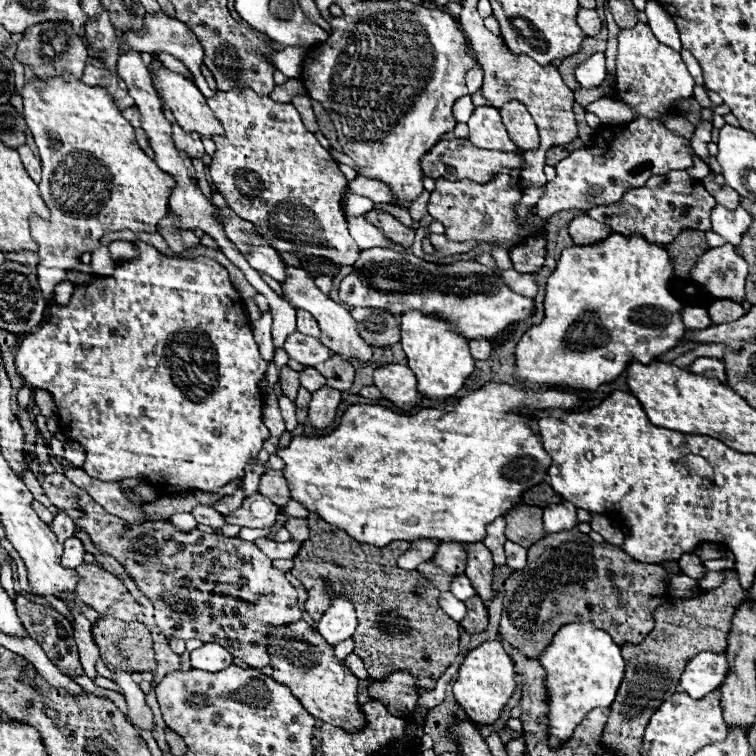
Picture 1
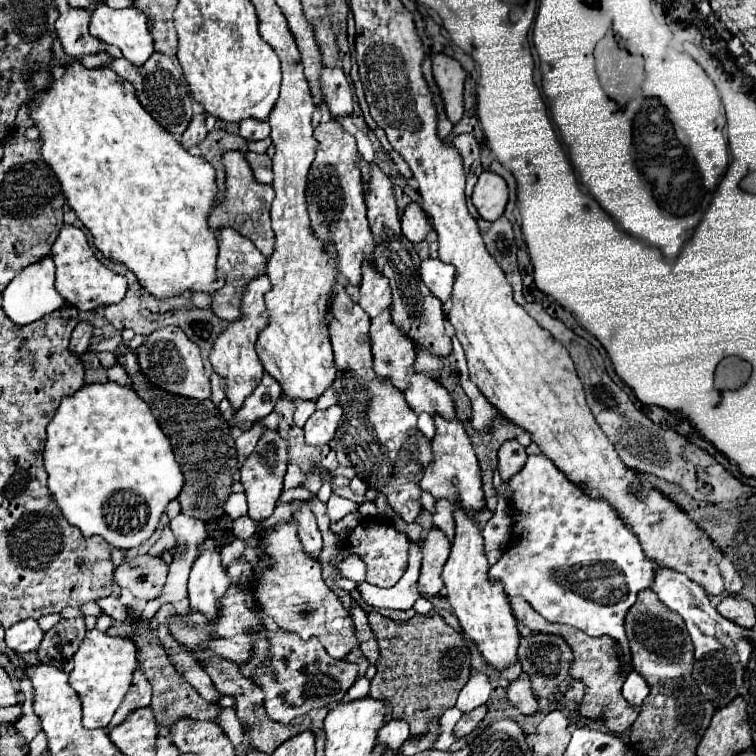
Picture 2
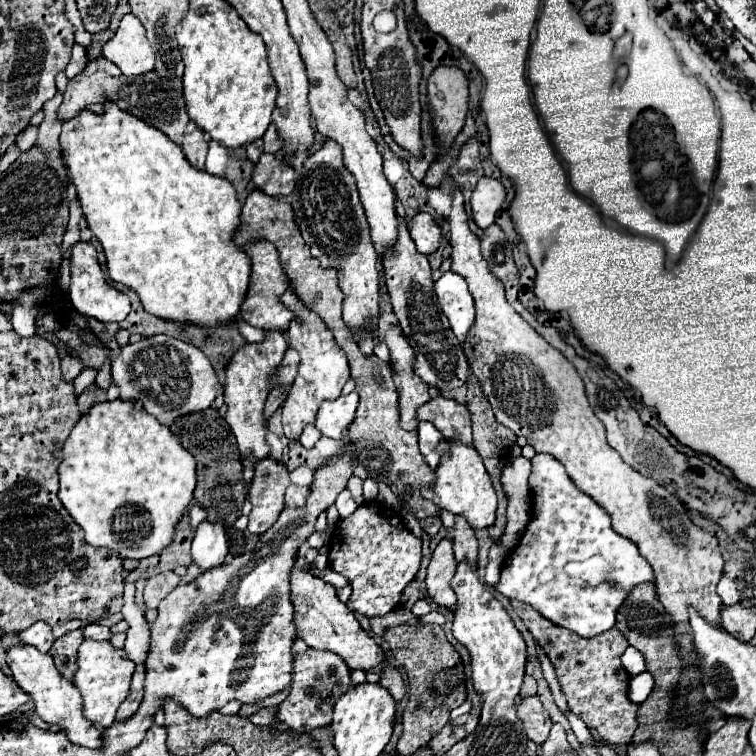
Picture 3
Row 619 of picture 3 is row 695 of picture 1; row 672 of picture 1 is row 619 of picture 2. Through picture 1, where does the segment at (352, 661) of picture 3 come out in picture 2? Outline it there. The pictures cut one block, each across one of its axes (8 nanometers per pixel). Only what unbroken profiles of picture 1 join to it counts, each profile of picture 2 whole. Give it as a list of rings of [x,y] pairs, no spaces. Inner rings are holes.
[[[286,522],[270,528],[262,536],[262,556],[252,562],[252,568],[258,568],[264,556],[276,560],[276,568],[264,568],[258,572],[258,602],[264,612],[286,632],[298,634],[302,640],[318,638],[326,652],[342,660],[346,654],[358,648],[358,640],[354,634],[354,622],[350,612],[342,606],[340,598],[326,586],[322,578],[320,562],[306,556],[302,544],[296,534],[296,522]]]

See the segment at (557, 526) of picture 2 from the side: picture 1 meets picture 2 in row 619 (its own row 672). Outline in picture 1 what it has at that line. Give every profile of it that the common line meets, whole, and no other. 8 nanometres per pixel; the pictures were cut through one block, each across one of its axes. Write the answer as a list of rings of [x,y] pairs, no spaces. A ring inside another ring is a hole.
[[[574,622],[558,630],[538,662],[546,672],[548,744],[550,748],[562,748],[590,710],[608,708],[614,702],[616,690],[624,678],[624,658],[620,646],[614,644],[608,632],[594,628],[590,622]]]

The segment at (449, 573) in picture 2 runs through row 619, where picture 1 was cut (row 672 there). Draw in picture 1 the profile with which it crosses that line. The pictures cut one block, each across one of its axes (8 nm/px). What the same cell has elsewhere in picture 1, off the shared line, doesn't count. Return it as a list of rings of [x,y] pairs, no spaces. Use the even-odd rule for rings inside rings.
[[[498,640],[482,642],[464,656],[454,682],[454,698],[464,708],[470,720],[478,724],[494,724],[516,688],[514,678],[516,678],[514,664],[504,646]]]

